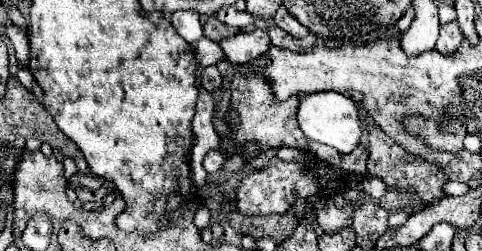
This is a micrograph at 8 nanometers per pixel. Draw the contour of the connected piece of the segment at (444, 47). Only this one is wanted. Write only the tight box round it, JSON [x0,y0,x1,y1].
[436,21,462,55]

